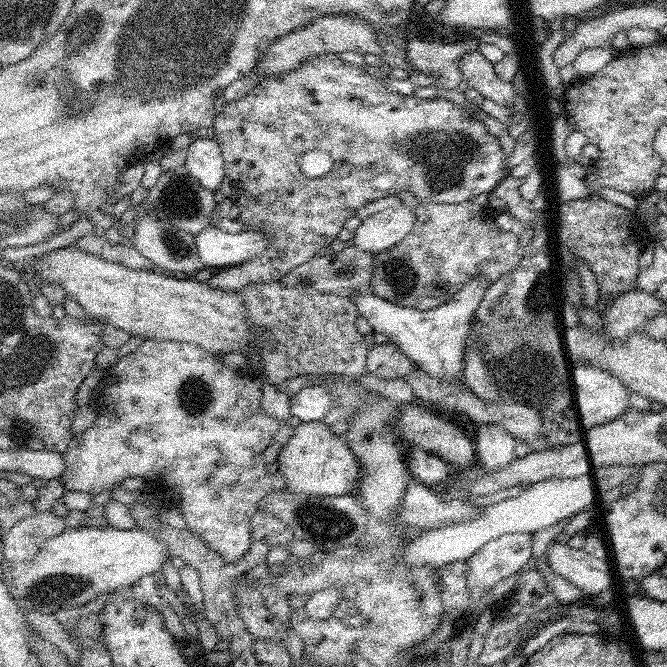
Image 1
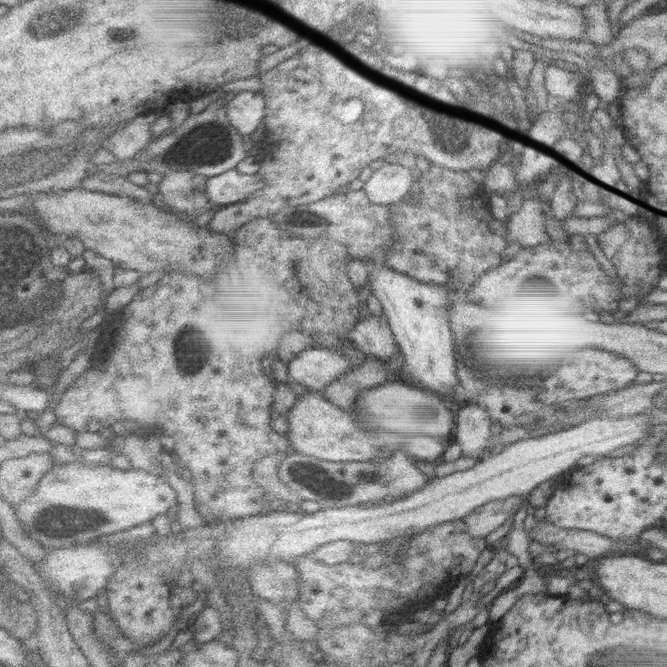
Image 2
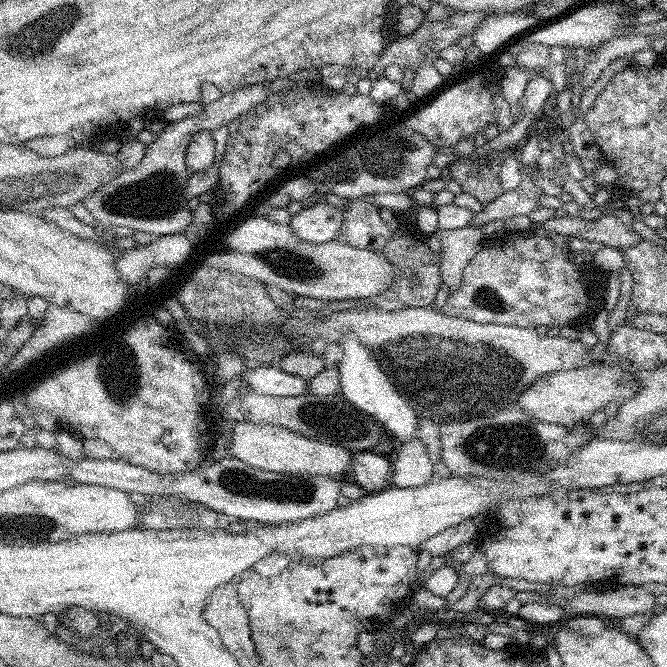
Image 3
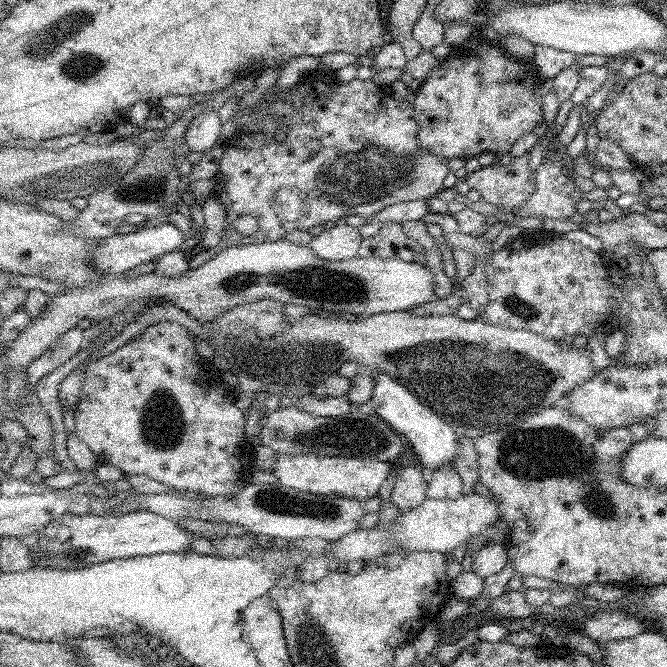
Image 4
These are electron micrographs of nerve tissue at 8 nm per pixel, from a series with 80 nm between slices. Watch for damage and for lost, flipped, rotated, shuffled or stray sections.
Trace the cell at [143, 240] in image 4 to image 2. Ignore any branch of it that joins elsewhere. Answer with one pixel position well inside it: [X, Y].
[228, 188]

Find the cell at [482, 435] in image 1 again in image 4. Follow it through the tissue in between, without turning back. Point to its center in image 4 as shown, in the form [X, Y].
[446, 483]

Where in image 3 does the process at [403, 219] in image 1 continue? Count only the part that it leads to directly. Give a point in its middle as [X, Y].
[322, 223]

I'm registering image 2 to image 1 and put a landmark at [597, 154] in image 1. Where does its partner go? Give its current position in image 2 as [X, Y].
[641, 177]

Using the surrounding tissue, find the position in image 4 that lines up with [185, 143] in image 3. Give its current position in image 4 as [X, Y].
[186, 135]

